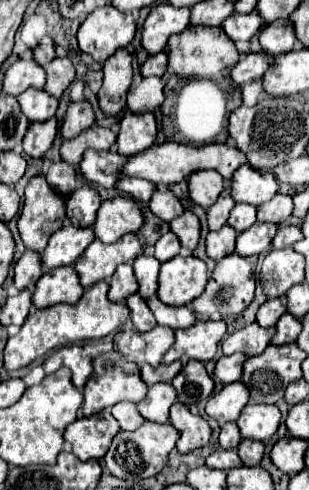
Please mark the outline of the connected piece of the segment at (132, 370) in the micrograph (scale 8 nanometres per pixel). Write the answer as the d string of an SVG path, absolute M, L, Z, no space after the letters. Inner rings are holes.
M109 352L109 354L101 354L93 358L93 374L89 376L87 384L85 384L85 402L83 402L83 410L85 416L97 414L109 406L115 406L121 400L129 400L129 402L141 402L147 394L147 384L141 380L139 368L135 362L127 362L119 352Z

